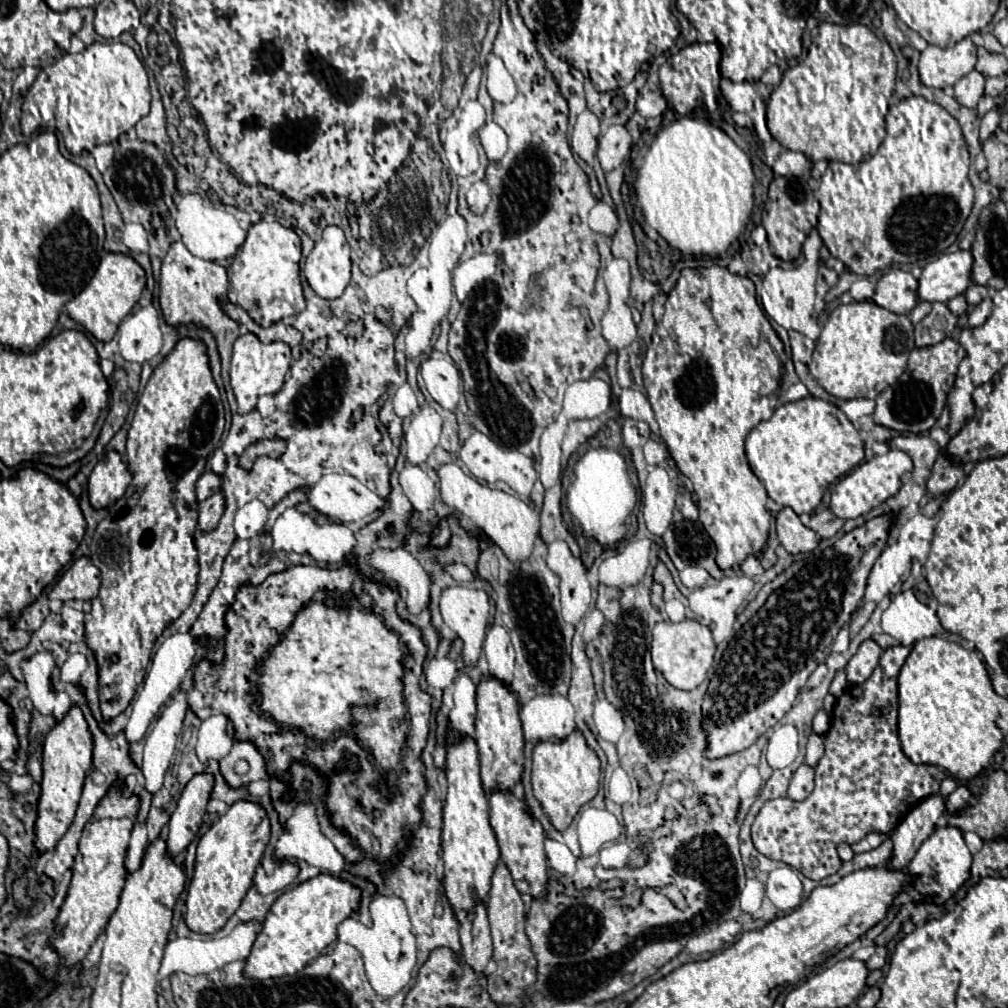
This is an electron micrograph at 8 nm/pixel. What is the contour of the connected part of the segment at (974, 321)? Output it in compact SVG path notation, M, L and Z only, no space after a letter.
M983 299L977 307L973 307L973 311L969 313L969 325L971 327L979 327L985 323L985 319L991 315L993 309L993 301L991 299Z

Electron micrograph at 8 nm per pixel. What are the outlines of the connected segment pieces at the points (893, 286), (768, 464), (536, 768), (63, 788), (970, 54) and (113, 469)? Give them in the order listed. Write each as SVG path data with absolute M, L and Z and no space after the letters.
M891 269L877 281L873 301L897 315L907 315L919 303L917 279L909 271Z
M805 397L795 403L783 403L775 409L771 419L761 421L745 439L747 461L765 485L767 495L781 507L791 507L797 515L813 513L831 483L865 459L859 431L845 419L841 425L839 409L823 399Z
M573 731L561 743L545 741L533 749L533 795L557 831L565 831L577 811L597 795L599 777L599 759L579 731Z
M71 707L67 717L59 721L45 737L43 781L41 781L41 795L37 803L37 821L35 821L35 849L39 855L53 851L57 841L65 835L65 831L75 819L83 781L91 767L91 749L93 749L91 733L79 707Z
M967 35L951 49L941 49L929 45L919 59L919 75L921 83L935 89L945 89L947 85L955 85L961 77L971 73L977 63L977 47Z
M109 451L89 475L89 503L93 509L109 509L117 499L123 497L127 485L131 483L131 473L123 463L121 455Z

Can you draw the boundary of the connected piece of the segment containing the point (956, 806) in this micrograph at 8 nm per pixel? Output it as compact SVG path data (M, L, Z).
M959 785L959 787L947 797L947 809L949 809L951 813L963 809L963 807L967 805L969 797L971 797L971 791L969 791L965 785Z

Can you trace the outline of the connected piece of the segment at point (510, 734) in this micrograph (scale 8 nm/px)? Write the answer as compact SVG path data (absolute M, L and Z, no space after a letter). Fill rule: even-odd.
M483 679L477 687L477 721L475 721L475 743L479 747L481 761L481 783L485 793L493 789L513 789L521 781L523 773L523 731L519 719L517 695L501 685L497 679Z

